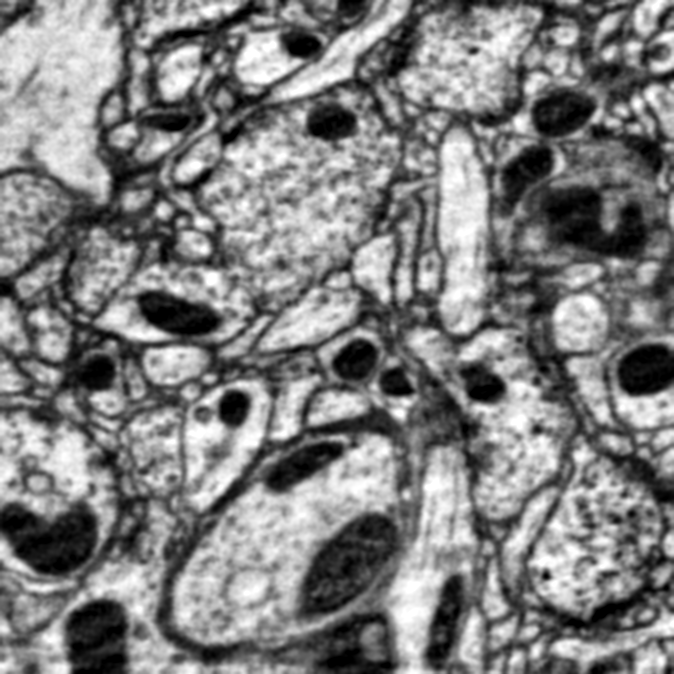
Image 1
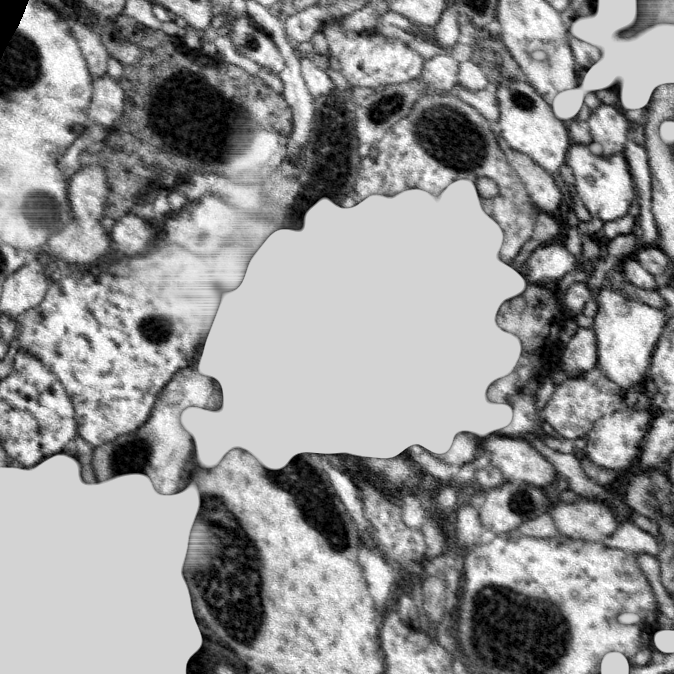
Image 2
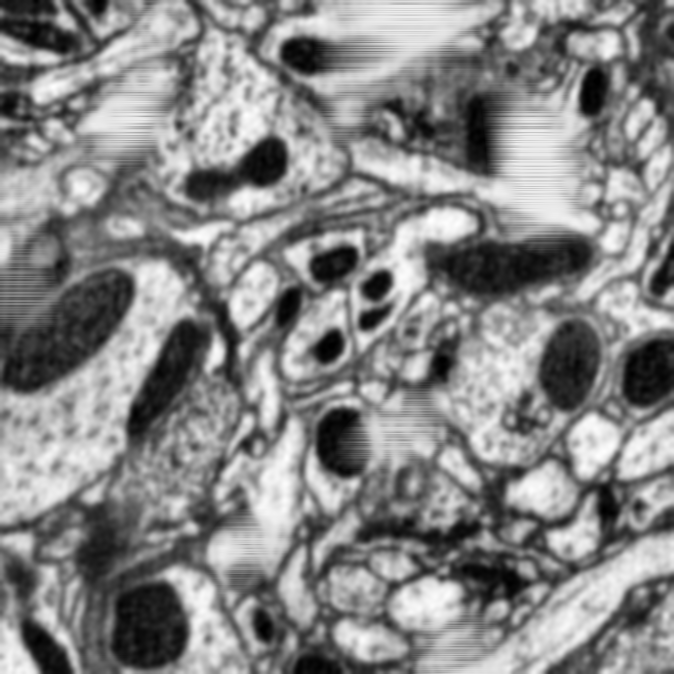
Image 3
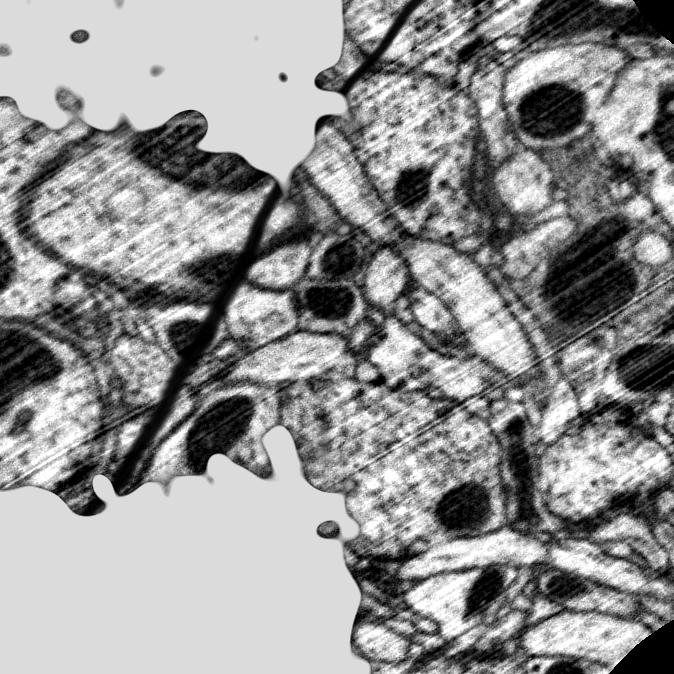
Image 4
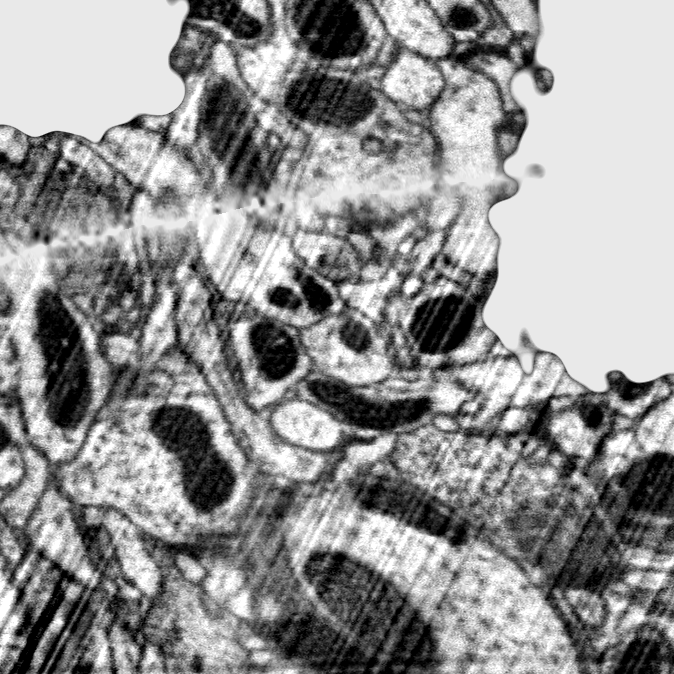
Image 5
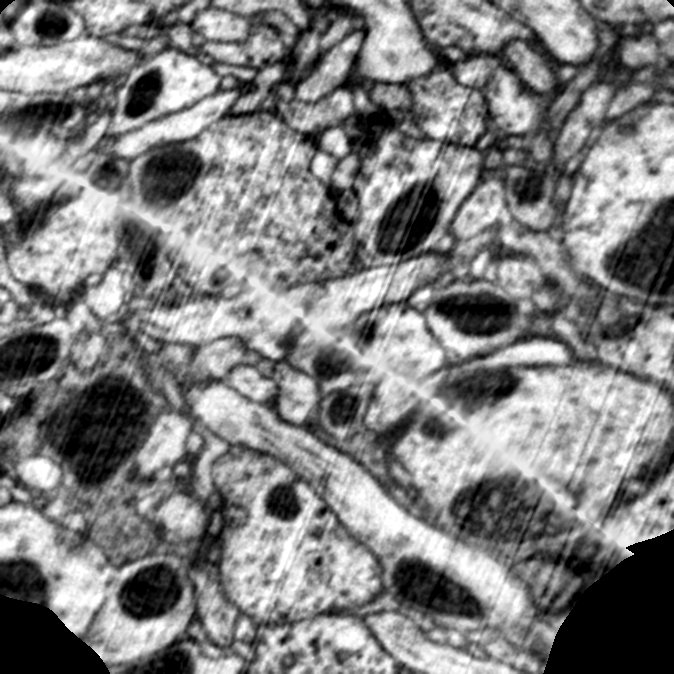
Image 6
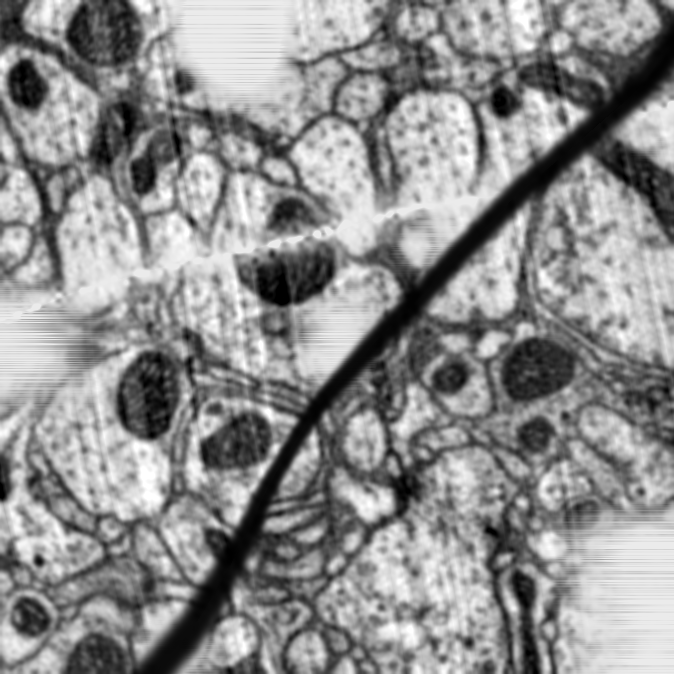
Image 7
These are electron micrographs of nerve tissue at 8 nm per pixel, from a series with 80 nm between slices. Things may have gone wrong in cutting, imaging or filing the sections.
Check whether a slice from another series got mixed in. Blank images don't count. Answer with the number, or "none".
7

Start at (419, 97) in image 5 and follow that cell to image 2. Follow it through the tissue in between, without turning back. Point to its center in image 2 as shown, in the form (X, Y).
(529, 125)

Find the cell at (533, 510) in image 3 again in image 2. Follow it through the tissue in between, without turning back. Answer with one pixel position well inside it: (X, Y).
(541, 187)

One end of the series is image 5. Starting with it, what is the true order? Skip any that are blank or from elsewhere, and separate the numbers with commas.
5, 3, 2, 6, 4, 1

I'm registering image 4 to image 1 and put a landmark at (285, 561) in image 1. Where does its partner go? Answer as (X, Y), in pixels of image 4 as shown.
(170, 202)

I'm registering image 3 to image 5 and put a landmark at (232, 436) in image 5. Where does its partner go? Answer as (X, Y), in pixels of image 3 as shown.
(249, 214)

